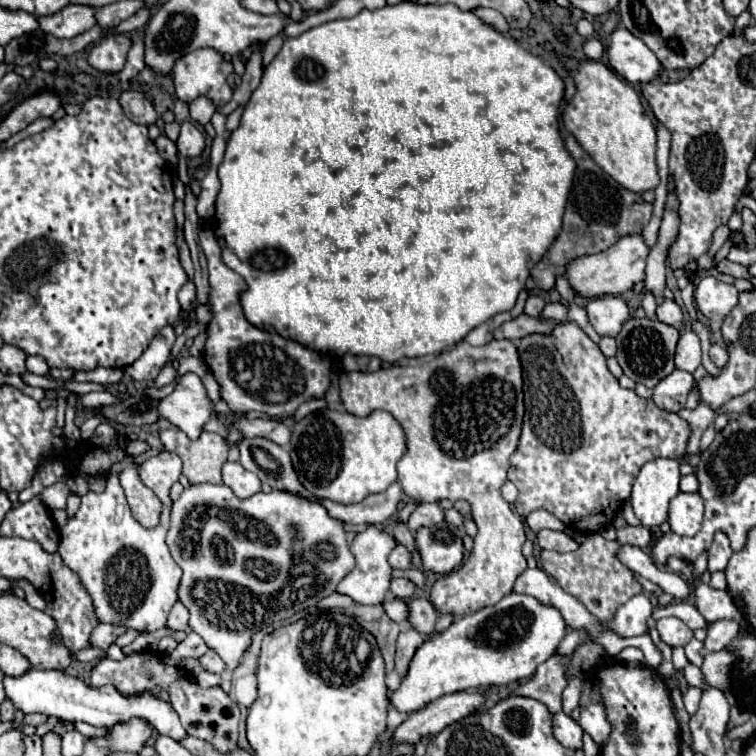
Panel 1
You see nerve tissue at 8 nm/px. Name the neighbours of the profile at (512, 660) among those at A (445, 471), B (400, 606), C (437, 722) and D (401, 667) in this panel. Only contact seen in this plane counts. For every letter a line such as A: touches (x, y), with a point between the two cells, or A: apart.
A: touches (485, 606)
B: apart
C: touches (443, 696)
D: touches (412, 658)

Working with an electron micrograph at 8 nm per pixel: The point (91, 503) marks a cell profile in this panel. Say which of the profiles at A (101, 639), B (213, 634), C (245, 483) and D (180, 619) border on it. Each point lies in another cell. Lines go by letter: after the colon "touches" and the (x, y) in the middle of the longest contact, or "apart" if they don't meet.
A: touches (115, 625)
B: touches (171, 554)
C: apart
D: touches (169, 612)

